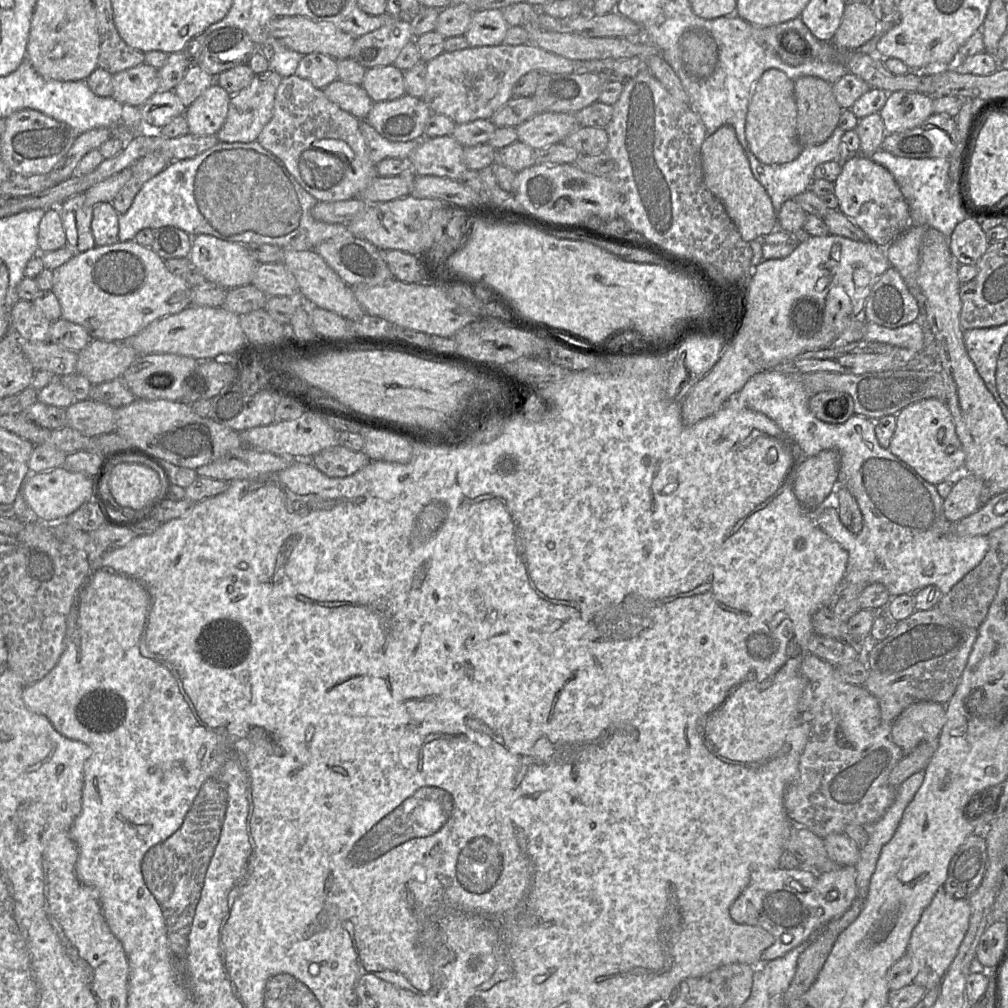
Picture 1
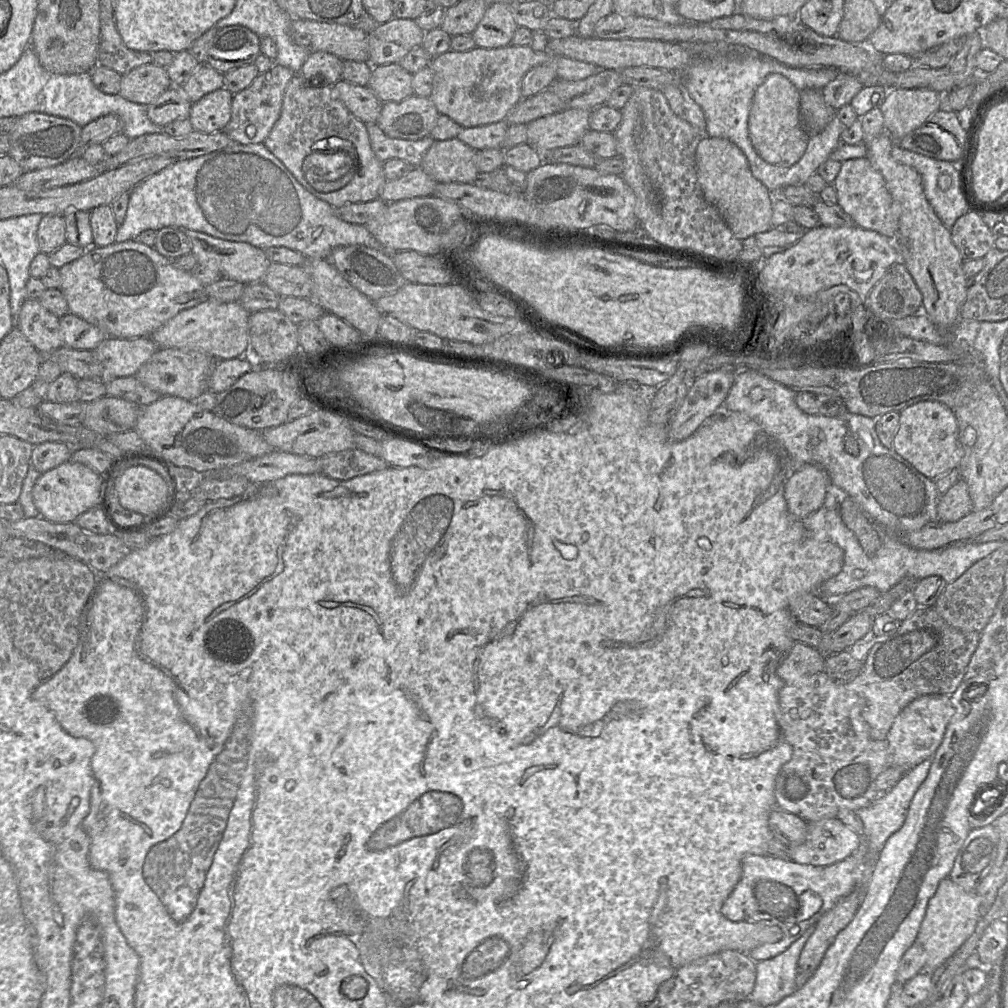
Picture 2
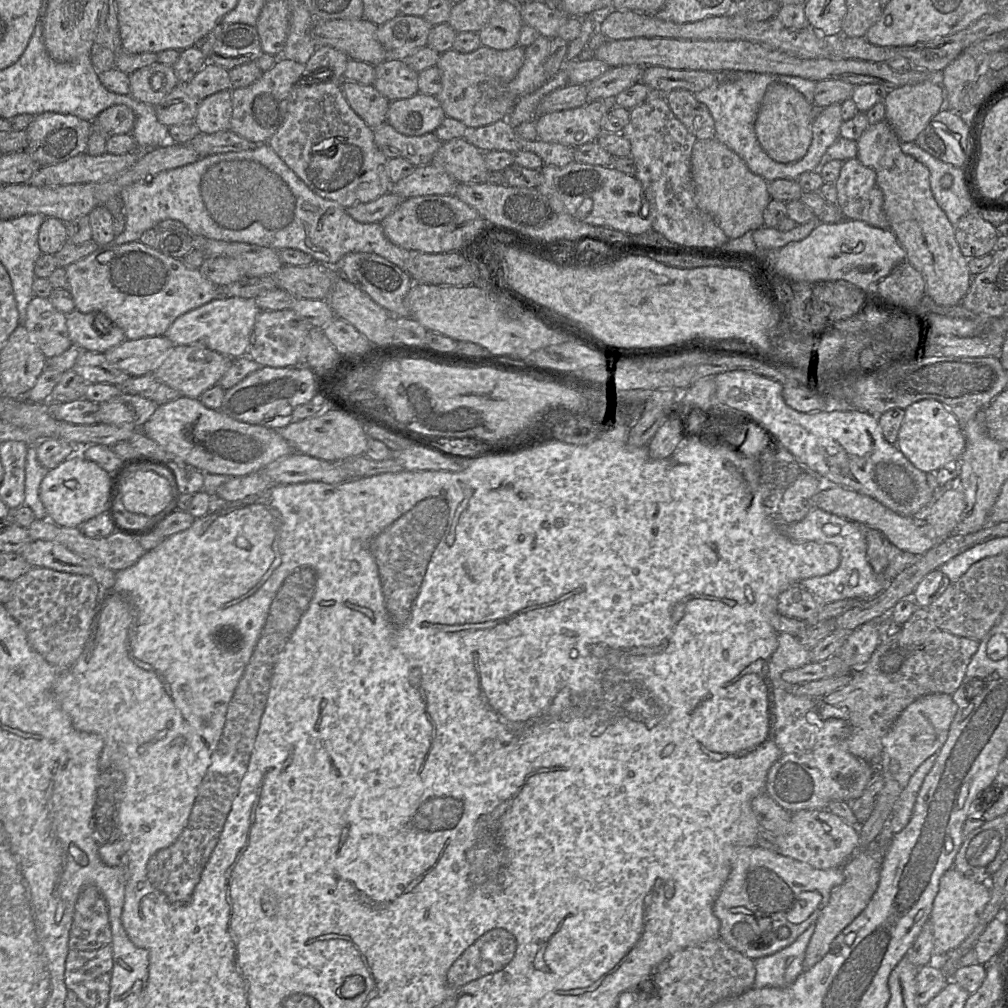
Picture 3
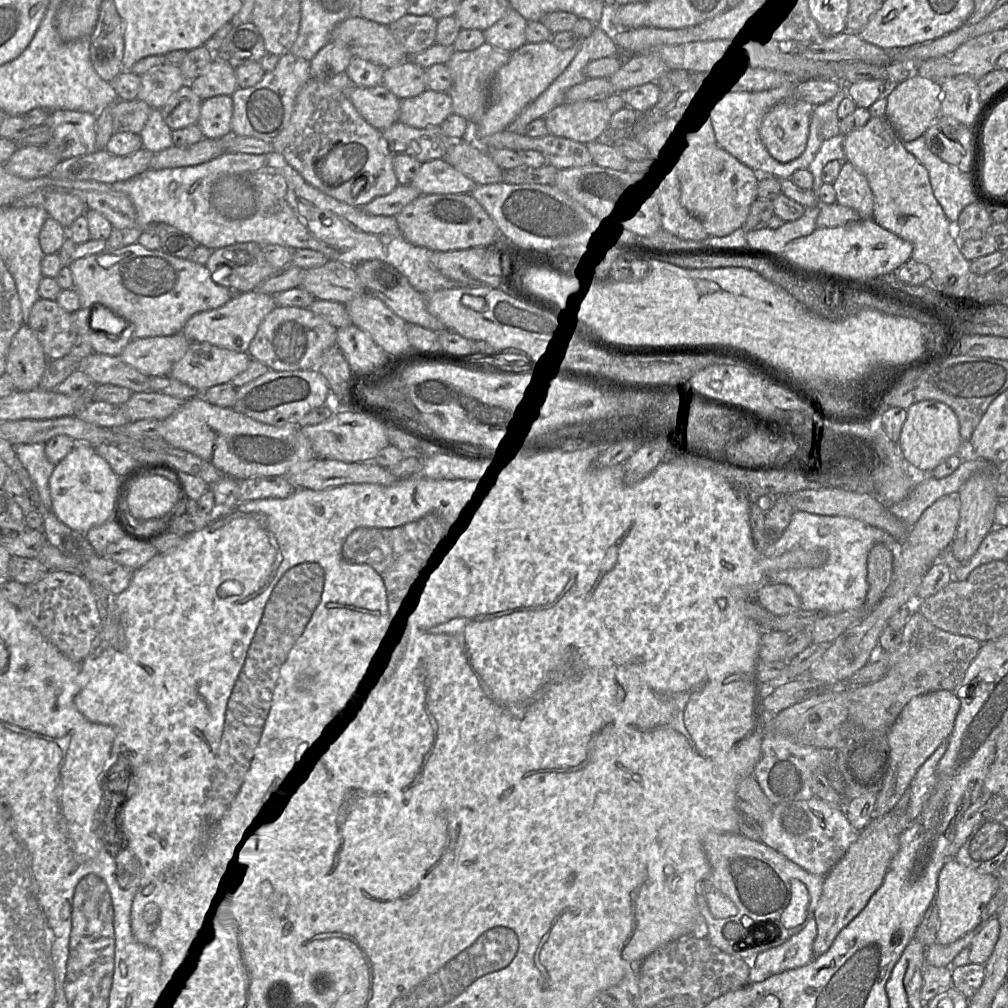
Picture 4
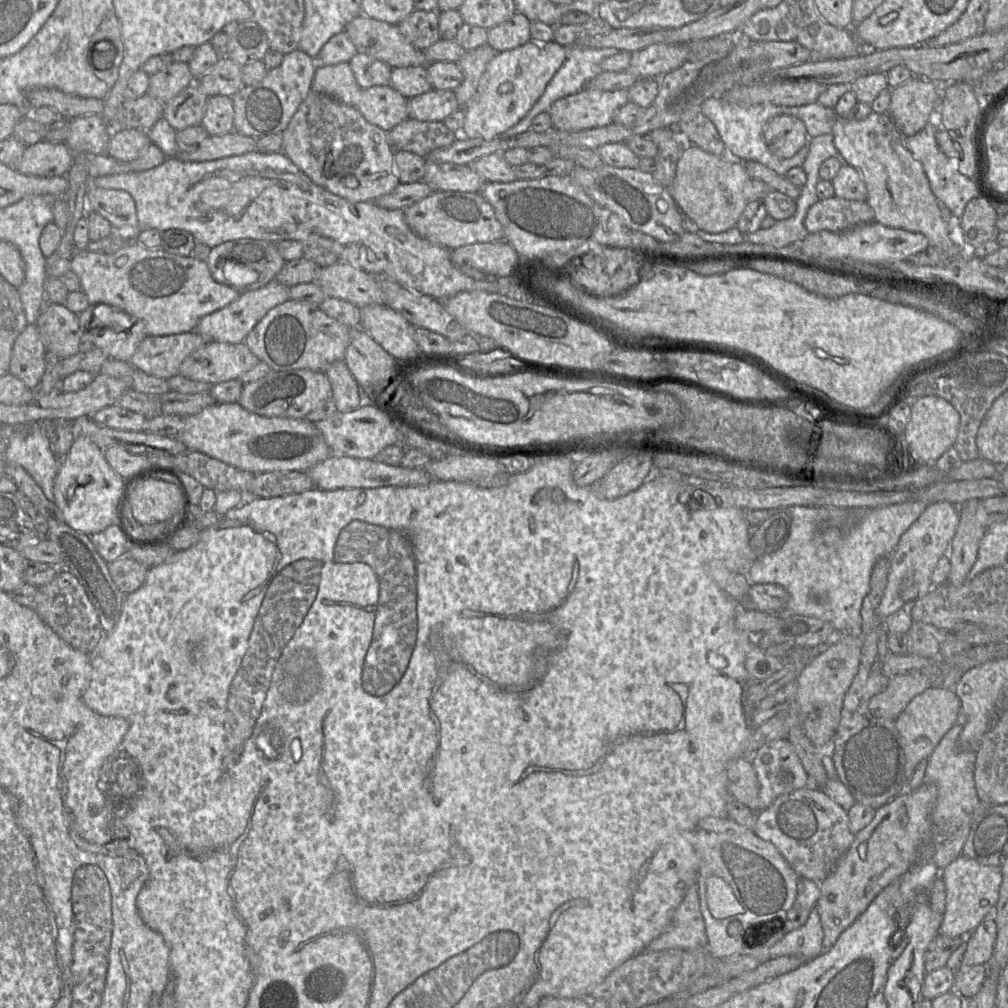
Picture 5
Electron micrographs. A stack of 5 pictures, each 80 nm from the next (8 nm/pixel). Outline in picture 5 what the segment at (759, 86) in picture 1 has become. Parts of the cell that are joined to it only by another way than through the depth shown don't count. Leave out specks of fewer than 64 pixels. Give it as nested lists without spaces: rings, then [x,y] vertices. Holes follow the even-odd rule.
[[[778,115],[763,130],[767,147],[778,158],[790,158],[808,141],[804,122],[792,115]]]

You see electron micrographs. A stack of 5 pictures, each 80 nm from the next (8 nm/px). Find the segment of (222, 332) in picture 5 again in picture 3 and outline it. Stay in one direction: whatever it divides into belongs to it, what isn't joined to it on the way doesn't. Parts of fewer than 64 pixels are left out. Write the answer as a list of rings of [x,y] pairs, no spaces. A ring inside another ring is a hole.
[[[221,295],[179,316],[169,326],[164,336],[175,346],[204,345],[225,356],[239,358],[247,353],[254,324],[260,311],[253,298]]]

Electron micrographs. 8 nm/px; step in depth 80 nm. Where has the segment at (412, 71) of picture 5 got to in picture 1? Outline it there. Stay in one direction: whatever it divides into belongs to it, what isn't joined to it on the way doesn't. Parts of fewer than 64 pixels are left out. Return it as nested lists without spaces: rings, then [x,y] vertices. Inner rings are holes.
[[[395,65],[367,69],[361,86],[373,102],[395,100],[406,94],[404,72]]]

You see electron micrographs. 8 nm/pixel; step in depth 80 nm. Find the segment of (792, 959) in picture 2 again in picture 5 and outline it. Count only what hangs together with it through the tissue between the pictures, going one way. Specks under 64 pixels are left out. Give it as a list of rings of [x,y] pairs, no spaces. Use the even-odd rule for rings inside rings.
[[[814,908],[803,926],[787,933],[769,949],[768,959],[797,956],[808,962],[824,951],[823,938],[820,915]]]

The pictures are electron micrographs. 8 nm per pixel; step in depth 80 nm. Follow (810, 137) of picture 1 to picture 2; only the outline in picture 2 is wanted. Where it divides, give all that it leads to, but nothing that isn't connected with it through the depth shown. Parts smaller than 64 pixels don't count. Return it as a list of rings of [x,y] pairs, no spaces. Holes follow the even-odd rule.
[[[821,89],[800,90],[800,118],[809,137],[821,132],[836,114],[837,110],[824,100]]]

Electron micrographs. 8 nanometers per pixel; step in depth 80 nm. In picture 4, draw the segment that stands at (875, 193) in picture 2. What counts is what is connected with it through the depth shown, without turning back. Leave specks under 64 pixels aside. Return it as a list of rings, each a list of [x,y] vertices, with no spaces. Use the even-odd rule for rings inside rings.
[[[843,161],[833,183],[836,202],[856,210],[862,219],[873,216],[874,197],[866,176],[850,162]]]

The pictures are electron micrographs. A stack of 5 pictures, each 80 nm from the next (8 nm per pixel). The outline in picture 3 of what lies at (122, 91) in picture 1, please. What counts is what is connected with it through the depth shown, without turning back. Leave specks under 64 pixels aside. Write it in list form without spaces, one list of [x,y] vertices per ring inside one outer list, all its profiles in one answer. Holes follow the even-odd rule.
[[[155,62],[129,74],[130,95],[157,106],[180,84],[172,66]]]

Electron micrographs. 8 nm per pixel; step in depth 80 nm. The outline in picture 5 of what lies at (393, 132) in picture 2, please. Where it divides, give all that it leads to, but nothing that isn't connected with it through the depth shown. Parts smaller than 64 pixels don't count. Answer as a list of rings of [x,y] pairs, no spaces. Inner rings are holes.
[[[431,89],[408,99],[409,118],[420,121],[440,122],[460,109],[452,90]]]

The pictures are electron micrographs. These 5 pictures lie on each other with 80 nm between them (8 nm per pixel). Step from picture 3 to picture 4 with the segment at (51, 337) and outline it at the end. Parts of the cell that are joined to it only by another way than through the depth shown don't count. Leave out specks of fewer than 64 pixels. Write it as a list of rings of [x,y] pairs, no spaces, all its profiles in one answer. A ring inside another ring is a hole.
[[[40,298],[34,303],[28,326],[37,336],[48,360],[68,355],[78,336],[71,313],[48,299]]]

